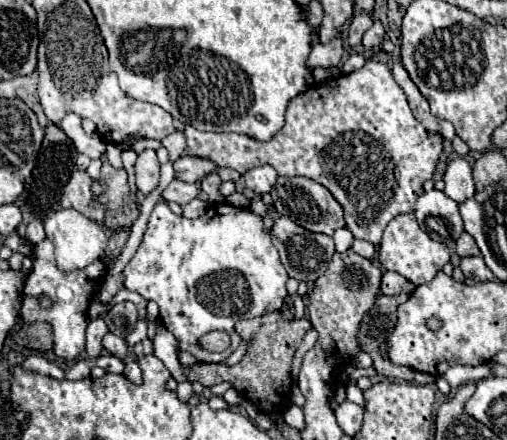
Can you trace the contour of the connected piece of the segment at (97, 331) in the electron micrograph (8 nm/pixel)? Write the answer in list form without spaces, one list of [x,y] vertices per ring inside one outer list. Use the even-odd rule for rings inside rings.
[[[99,316],[97,320],[91,320],[89,326],[87,326],[87,354],[91,358],[97,358],[101,354],[101,338],[103,334],[107,332],[107,326],[105,326],[105,316]]]

